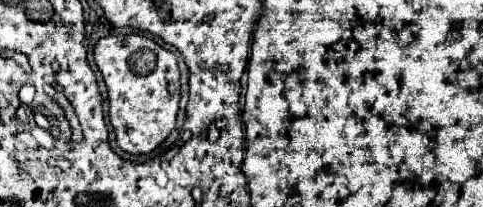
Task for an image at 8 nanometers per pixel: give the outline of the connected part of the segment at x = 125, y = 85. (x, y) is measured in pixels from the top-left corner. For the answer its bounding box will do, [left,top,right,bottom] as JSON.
[93,35,181,155]

